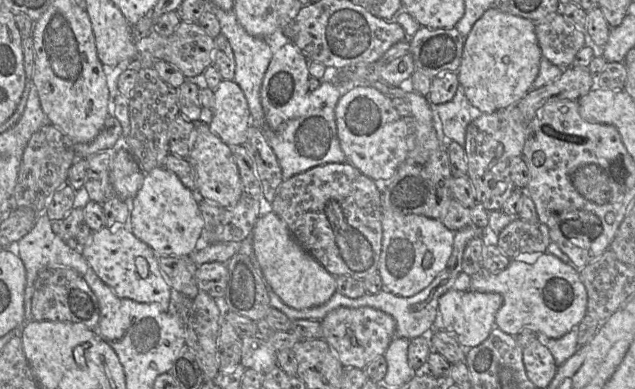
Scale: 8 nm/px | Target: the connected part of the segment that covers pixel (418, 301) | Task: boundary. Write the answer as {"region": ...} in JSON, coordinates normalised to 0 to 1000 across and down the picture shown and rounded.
{"region":[[[748,578],[717,594],[712,653],[699,694],[669,743],[647,763],[625,761],[603,743],[592,756],[575,753],[565,766],[548,766],[529,748],[513,779],[504,787],[483,794],[463,794],[447,781],[439,761],[422,738],[427,789],[446,802],[458,823],[485,820],[506,825],[518,802],[532,789],[564,792],[581,787],[600,797],[620,817],[624,828],[624,864],[641,871],[666,864],[672,848],[679,846],[685,825],[690,807],[693,763],[715,735],[715,725],[728,699],[729,648],[735,625],[745,612],[757,609],[757,604],[759,586]]]}

